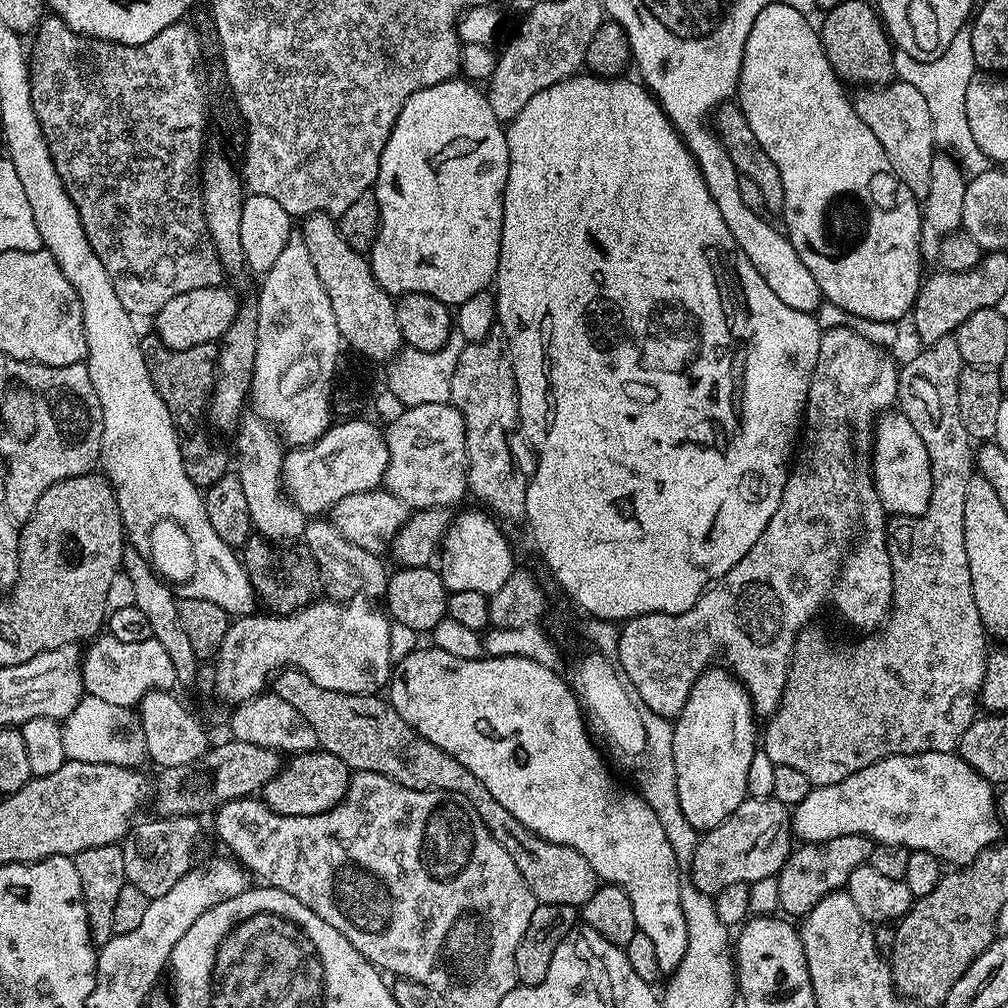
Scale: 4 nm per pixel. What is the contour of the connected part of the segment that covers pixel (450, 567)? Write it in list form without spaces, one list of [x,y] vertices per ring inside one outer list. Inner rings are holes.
[[[479,511],[458,514],[448,525],[438,549],[438,571],[449,592],[478,590],[478,594],[489,597],[506,586],[506,578],[510,578],[514,564],[512,548],[499,528],[501,525],[487,511]]]

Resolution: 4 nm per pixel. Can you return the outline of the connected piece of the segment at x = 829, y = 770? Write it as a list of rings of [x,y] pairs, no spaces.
[[[955,335],[938,338],[938,342],[921,347],[921,352],[901,367],[898,372],[898,390],[896,399],[898,408],[910,420],[914,429],[918,430],[919,437],[926,444],[929,455],[929,466],[932,468],[932,497],[925,512],[920,516],[893,515],[887,521],[888,530],[888,557],[892,567],[892,610],[888,614],[886,623],[879,633],[880,644],[854,644],[850,648],[835,648],[828,645],[828,640],[820,636],[816,626],[805,627],[804,631],[796,637],[792,645],[792,658],[788,665],[788,681],[784,683],[784,693],[776,711],[767,717],[762,728],[762,751],[768,755],[770,762],[776,766],[791,766],[801,774],[806,774],[814,786],[842,782],[842,778],[850,778],[850,774],[858,774],[858,770],[866,770],[866,766],[874,766],[882,758],[891,756],[913,756],[923,752],[956,752],[962,734],[977,719],[980,688],[984,684],[984,675],[988,669],[989,637],[984,630],[984,623],[978,614],[978,606],[974,602],[974,586],[970,582],[970,561],[966,559],[966,538],[964,537],[964,515],[966,514],[966,486],[970,486],[974,475],[974,444],[968,435],[966,426],[962,426],[962,414],[958,410],[958,382],[960,374],[966,365],[962,354],[958,354],[958,342]]]

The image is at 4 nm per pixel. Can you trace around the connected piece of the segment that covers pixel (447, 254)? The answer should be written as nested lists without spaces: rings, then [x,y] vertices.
[[[453,78],[446,82],[438,82],[438,86],[420,88],[402,106],[402,114],[394,122],[390,130],[390,138],[386,142],[386,150],[382,150],[382,158],[378,166],[379,180],[374,185],[378,210],[380,211],[380,229],[370,249],[372,273],[389,296],[399,298],[417,292],[430,294],[438,298],[438,302],[449,306],[458,306],[466,302],[466,298],[474,298],[474,294],[485,291],[495,281],[498,270],[498,258],[502,246],[502,214],[504,213],[504,191],[508,177],[508,134],[505,125],[490,110],[490,102],[483,91],[480,92],[475,83],[463,78]]]

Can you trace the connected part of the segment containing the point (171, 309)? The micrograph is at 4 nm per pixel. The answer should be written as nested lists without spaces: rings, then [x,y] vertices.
[[[221,286],[186,290],[186,294],[163,301],[157,308],[160,309],[156,312],[156,337],[168,348],[190,350],[190,346],[216,344],[223,340],[226,330],[230,330],[234,318],[241,312],[242,304],[228,286]]]

